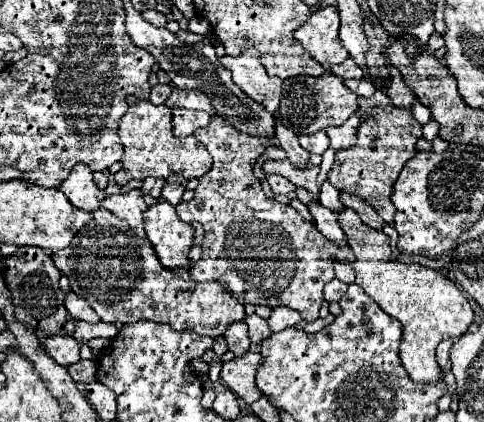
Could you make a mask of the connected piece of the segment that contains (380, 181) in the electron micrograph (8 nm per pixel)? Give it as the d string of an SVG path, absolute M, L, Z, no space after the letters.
M394 107L390 113L380 113L374 119L364 121L358 129L356 145L336 155L334 167L330 171L330 183L336 189L346 189L364 197L386 223L392 223L396 215L396 209L390 199L392 187L404 163L414 157L414 143L418 141L418 137L422 137L422 125L412 117L410 109Z

